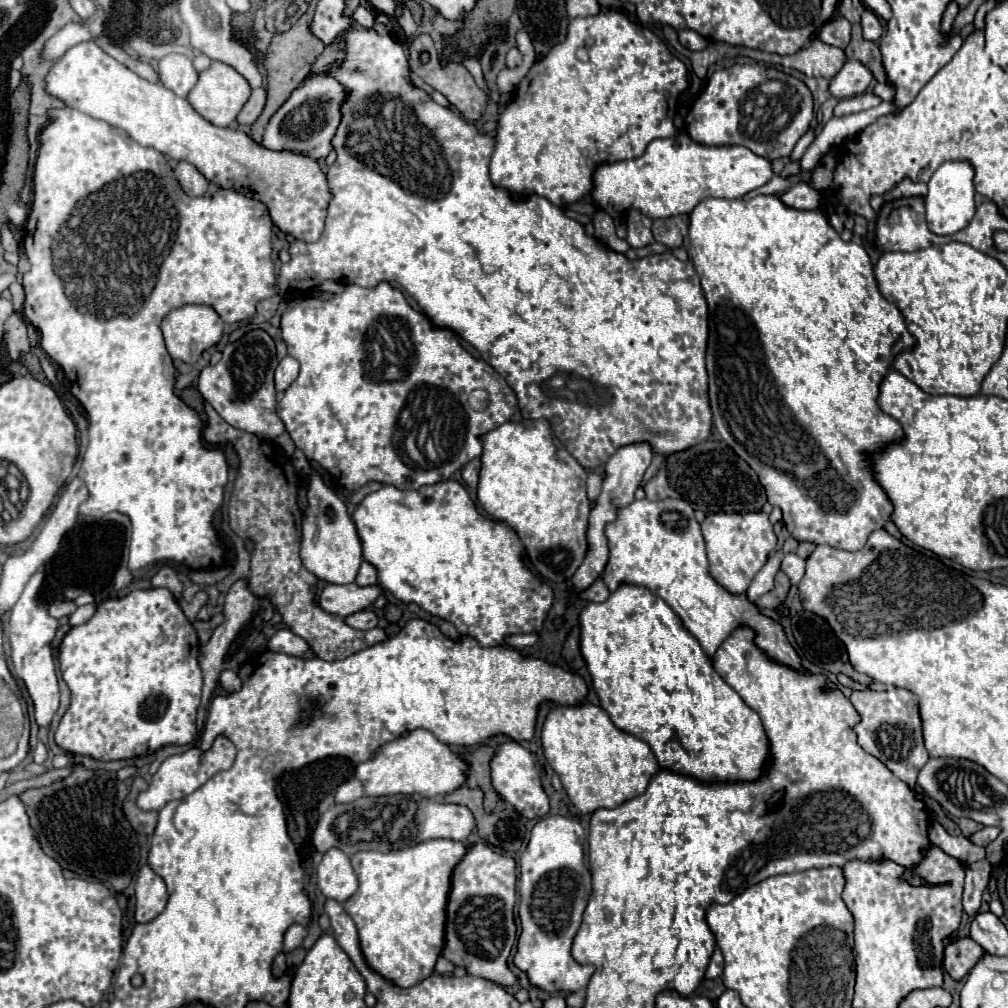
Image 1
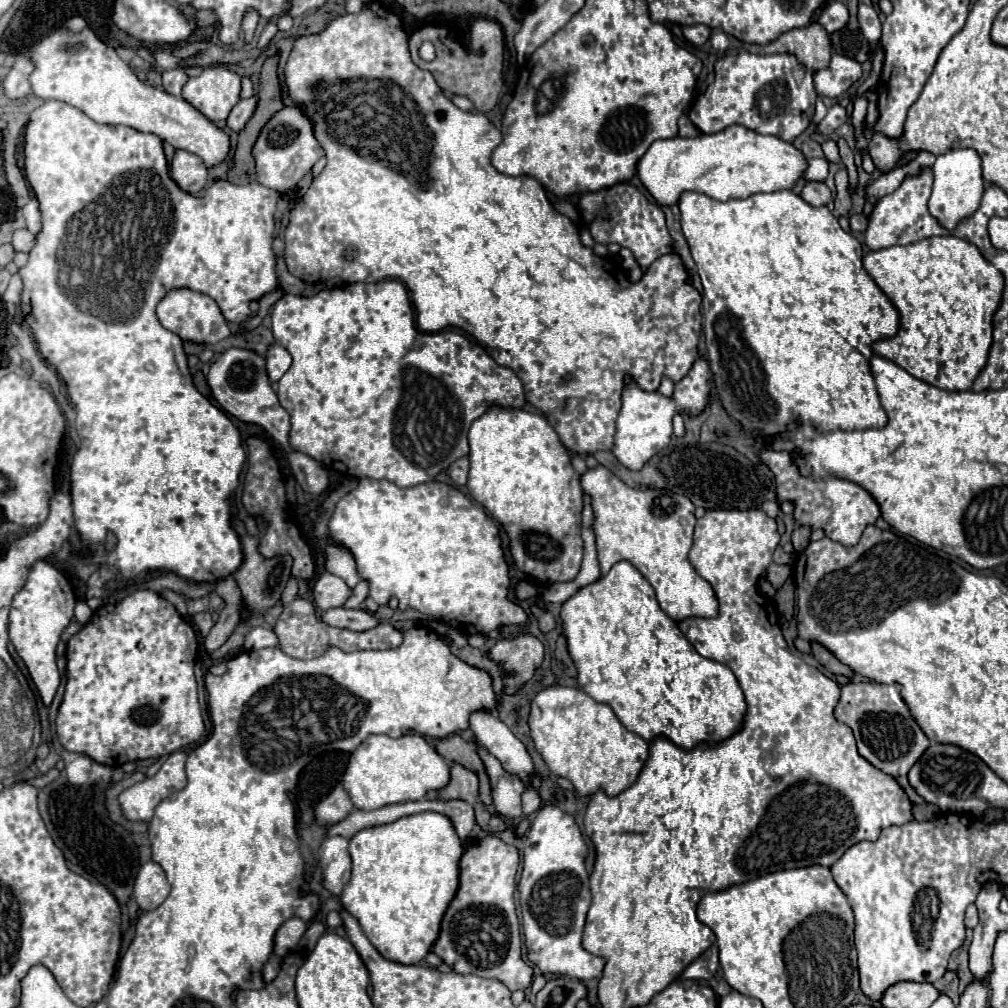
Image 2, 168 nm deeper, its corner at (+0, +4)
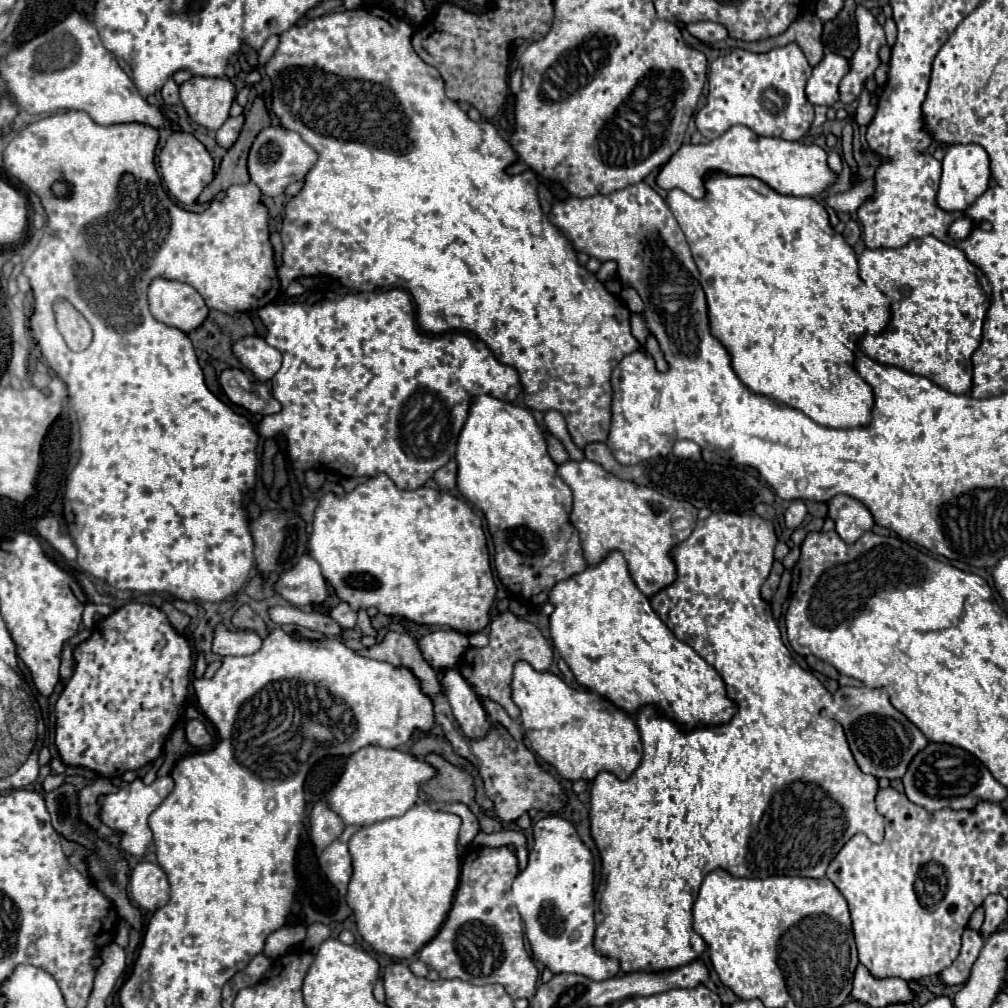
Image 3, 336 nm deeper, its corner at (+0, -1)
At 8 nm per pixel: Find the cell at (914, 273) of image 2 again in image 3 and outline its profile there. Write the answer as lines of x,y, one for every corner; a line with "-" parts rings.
936,237
914,239
900,249
866,249
858,265
862,275
874,281
874,285
890,299
892,319
884,333
872,337
866,335
860,339
858,347
862,353
872,357
882,365
894,365
908,373
928,377
938,387
944,387
950,393
970,393
972,389
972,355
982,341
982,325
986,309
992,299
992,287
986,275
968,261
962,249
948,245

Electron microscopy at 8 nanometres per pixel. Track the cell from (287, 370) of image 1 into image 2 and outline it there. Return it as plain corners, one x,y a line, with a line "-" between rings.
272,344
266,352
266,372
270,382
278,382
282,378
282,374
290,368
292,364
292,356
288,354
288,350
284,350
278,344

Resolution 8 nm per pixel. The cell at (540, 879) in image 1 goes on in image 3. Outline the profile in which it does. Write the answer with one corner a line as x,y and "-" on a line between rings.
548,815
548,817
538,819
534,823
534,847
528,855
528,865
526,869
522,869
522,873
512,883
512,897
522,915
532,955
552,973
576,973
576,975
584,975
594,981
604,981
604,979
618,975
620,965
616,959
596,955
596,949
592,945
592,939
594,939
594,885
592,881
594,881
592,853
582,843
572,823
558,815

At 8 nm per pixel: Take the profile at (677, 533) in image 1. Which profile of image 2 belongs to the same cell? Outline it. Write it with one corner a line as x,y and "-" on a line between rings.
600,464
580,476
580,486
582,492
592,498
592,532
596,536
602,574
608,572
612,564
628,560
650,582
660,608
670,618
716,616
716,596
712,596
712,588
708,588
708,582
696,576
696,570
688,564
688,548
692,546
692,530
697,518
695,506
686,496
658,488
630,488

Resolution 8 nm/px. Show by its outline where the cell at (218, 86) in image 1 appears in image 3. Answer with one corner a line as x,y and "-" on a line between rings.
192,77
180,85
180,99
190,119
206,129
220,129
230,115
236,87
226,77

